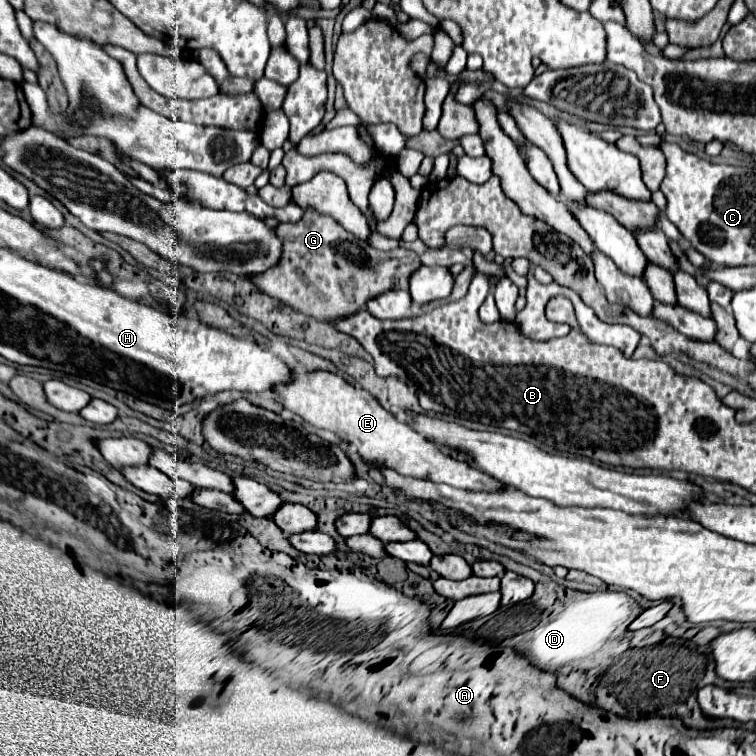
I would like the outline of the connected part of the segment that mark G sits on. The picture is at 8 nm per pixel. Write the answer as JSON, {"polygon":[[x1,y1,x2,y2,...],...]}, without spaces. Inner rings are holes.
{"polygon":[[306,208,298,222,280,224,276,234,284,242,284,256,280,264,252,280,260,290,264,290,264,294,280,298,294,310,322,322,354,314,366,306,368,298,386,290,408,290,408,278,412,270,420,266,416,252,400,246,390,252,372,250,366,242,346,232,332,216,318,214,312,208]]}

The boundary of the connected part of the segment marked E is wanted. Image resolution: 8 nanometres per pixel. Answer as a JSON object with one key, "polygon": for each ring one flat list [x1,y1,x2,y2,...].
{"polygon":[[308,372,292,376,288,386,278,386,276,392,284,398,284,408,292,414,302,416,310,426,330,430,341,439,342,450,349,454,359,454,368,458,368,462,384,462,384,466,392,466,398,474,428,478,430,482,444,482,456,488,468,490,498,490,502,484,480,472,478,468,456,462,448,458,434,442,418,434,406,424,400,424,390,412,386,412,378,400,356,386,350,386,344,378,330,372]]}

